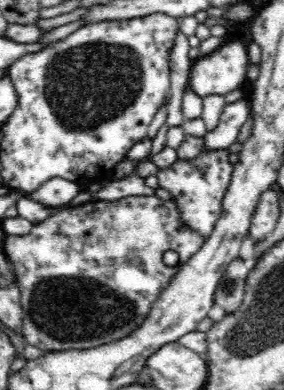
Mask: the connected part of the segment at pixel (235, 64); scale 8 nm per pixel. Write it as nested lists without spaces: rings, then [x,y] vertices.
[[[240,39],[226,42],[213,53],[195,60],[189,87],[202,99],[215,94],[225,96],[247,81],[250,62],[245,43]]]

